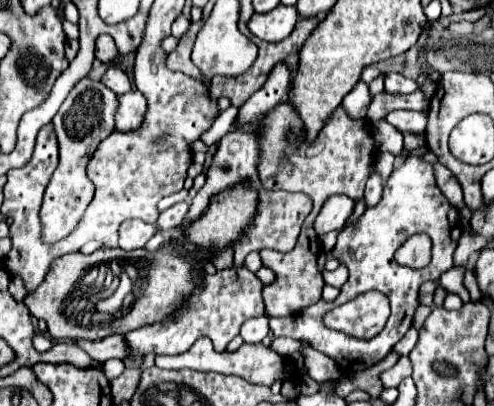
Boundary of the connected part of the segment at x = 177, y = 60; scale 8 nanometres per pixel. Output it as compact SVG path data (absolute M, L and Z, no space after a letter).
M201 19L201 23L193 23L193 25L189 27L187 35L179 39L177 49L167 55L167 63L165 63L167 69L181 71L181 73L185 73L185 75L189 75L189 77L193 77L193 79L197 79L197 81L205 81L205 77L203 77L203 73L193 65L193 61L191 61L191 49L193 49L193 43L195 43L195 37L197 37L201 25L203 25L203 19Z

